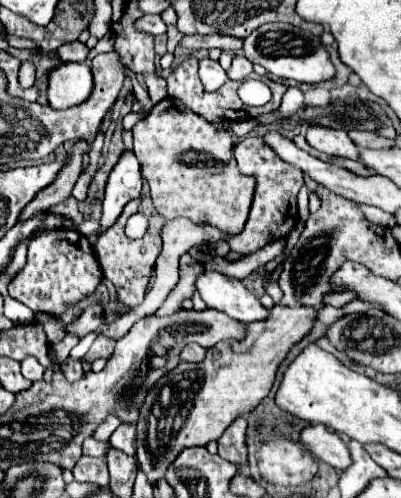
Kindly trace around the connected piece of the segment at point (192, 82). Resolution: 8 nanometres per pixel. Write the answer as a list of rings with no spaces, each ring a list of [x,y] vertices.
[[[186,58],[186,60],[184,60],[176,70],[172,70],[170,76],[166,78],[166,82],[168,82],[168,96],[180,98],[184,104],[188,104],[190,110],[194,110],[196,114],[200,114],[200,116],[202,116],[204,120],[208,120],[208,122],[216,122],[216,120],[230,122],[230,120],[234,120],[234,118],[260,116],[260,114],[266,114],[266,112],[276,110],[276,108],[280,106],[280,100],[282,100],[284,92],[286,92],[286,86],[282,86],[282,84],[278,84],[278,82],[272,82],[272,80],[266,78],[266,76],[264,76],[262,80],[264,80],[264,82],[268,84],[268,88],[272,90],[272,100],[270,100],[266,106],[250,108],[250,106],[246,106],[246,104],[238,98],[238,94],[236,94],[238,82],[228,80],[220,90],[216,90],[216,92],[206,92],[204,86],[202,86],[202,82],[200,82],[200,78],[198,78],[198,60],[196,60],[196,58]]]

